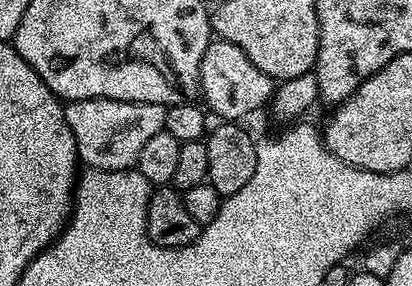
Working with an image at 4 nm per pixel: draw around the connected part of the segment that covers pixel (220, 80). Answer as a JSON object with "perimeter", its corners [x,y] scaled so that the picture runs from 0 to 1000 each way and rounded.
{"perimeter":[[[529,133],[507,150],[485,231],[485,332],[517,406],[534,402],[524,409],[544,423],[592,423],[609,388],[658,350],[663,315],[665,280],[636,255],[636,241],[626,241],[587,171],[578,171],[578,157]]]}

